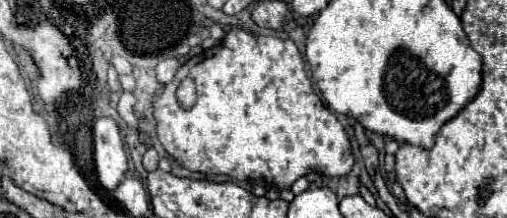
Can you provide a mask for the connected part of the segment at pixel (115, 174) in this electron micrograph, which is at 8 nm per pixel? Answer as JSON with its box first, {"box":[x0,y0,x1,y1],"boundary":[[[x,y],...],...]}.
{"box":[94,116,128,190],"boundary":[[[100,116],[94,122],[94,162],[98,180],[106,190],[114,190],[128,168],[120,128],[112,118]]]}

